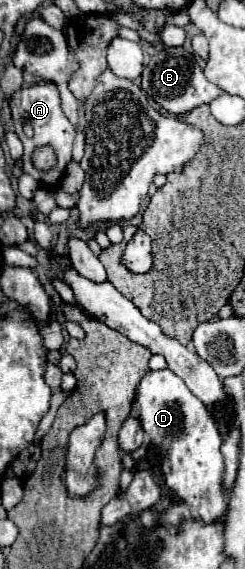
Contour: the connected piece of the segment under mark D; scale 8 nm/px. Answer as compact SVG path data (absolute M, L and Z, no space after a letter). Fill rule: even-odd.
M170 369L146 373L146 377L138 383L134 403L138 407L136 415L144 433L148 435L152 447L162 455L164 483L176 495L176 501L160 513L160 523L170 527L176 519L176 511L188 513L188 507L196 507L196 515L206 523L224 517L228 501L222 491L222 437L204 403L190 393L186 383Z

